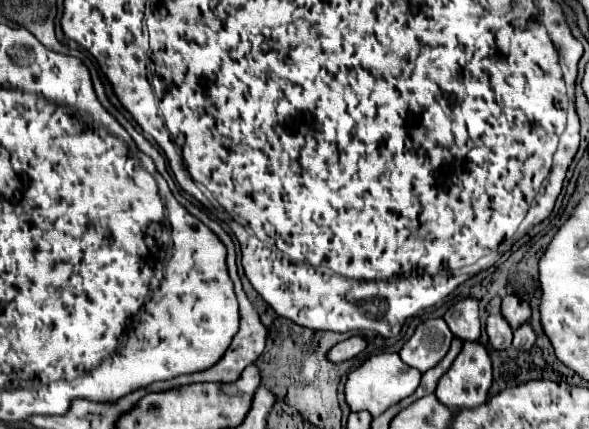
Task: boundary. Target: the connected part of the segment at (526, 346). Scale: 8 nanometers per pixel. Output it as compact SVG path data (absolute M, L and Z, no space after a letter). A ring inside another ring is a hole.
M524 324L518 330L514 330L514 342L512 342L512 346L516 350L530 350L532 344L534 344L534 340L536 340L534 330L528 324Z

